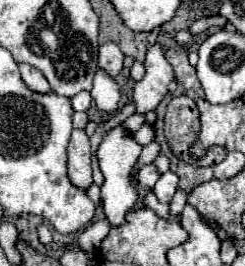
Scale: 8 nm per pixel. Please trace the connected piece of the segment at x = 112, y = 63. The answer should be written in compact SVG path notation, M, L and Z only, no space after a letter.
M109 41L109 43L103 43L99 47L99 67L103 67L111 77L115 77L117 73L121 73L123 59L125 59L125 55L119 49L117 43Z

